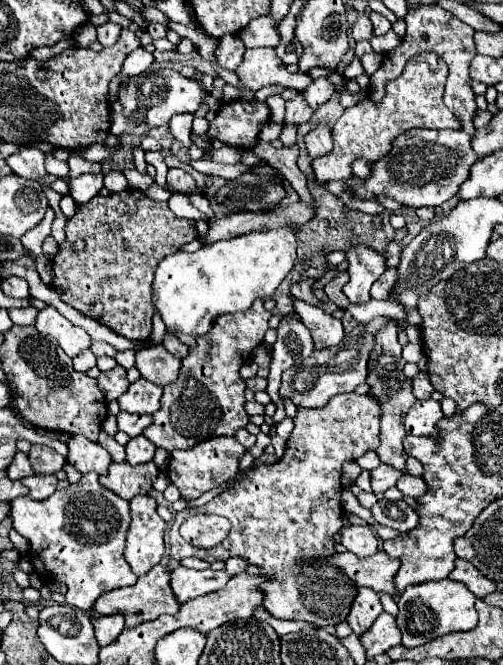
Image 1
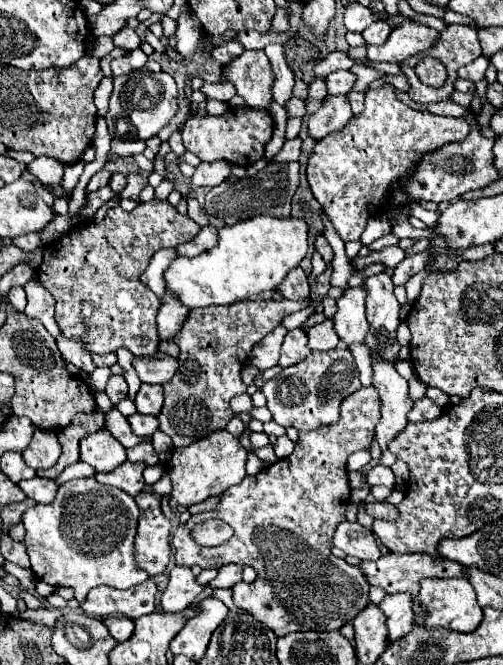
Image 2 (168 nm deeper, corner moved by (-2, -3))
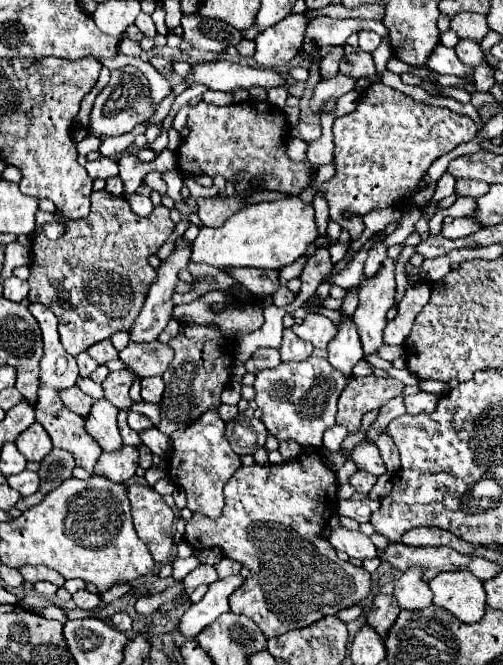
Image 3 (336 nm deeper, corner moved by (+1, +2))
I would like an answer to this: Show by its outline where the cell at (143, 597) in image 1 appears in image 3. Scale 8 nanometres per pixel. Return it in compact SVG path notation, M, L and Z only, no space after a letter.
M84 589L84 591L74 593L72 595L72 601L74 601L74 605L78 609L96 609L100 605L100 595L94 595L88 589Z

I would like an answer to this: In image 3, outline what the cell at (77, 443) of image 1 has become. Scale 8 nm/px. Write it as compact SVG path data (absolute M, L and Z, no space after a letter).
M106 399L96 401L96 407L92 407L90 417L86 419L86 429L88 433L100 443L104 451L114 451L122 447L122 439L118 433L118 411L112 403Z

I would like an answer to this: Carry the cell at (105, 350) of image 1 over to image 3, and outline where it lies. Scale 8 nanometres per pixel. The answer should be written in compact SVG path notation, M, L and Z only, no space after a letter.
M110 339L100 341L100 345L92 345L86 353L88 353L92 359L96 359L98 363L108 363L108 361L112 361L112 359L118 359L118 351L116 351L116 347L112 345Z

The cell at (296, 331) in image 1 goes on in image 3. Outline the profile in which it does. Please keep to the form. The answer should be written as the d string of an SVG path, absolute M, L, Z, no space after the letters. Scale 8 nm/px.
M292 329L284 331L282 345L280 345L282 361L302 361L302 359L310 357L312 351L314 351L314 347L308 345L308 341L300 339Z

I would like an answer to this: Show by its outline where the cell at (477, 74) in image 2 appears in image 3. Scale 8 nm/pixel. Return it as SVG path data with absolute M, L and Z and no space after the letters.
M436 45L436 49L430 53L426 65L432 71L438 71L442 75L458 75L458 77L470 77L472 75L472 67L460 63L460 59L456 57L454 49L448 49L444 45Z

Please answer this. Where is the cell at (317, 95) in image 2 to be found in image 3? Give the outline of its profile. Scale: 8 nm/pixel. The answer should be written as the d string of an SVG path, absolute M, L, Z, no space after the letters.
M344 45L340 47L332 47L330 53L320 61L320 73L322 77L332 77L338 71L338 63L344 57Z

